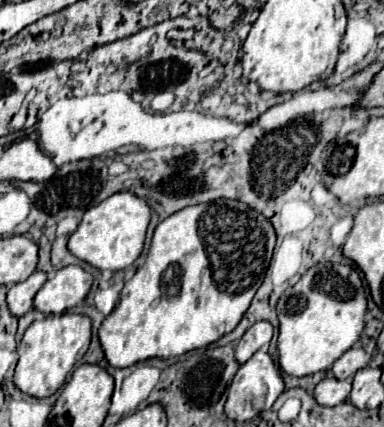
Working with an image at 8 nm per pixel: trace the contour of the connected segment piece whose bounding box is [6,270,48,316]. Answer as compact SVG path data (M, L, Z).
M34 272L30 274L24 282L16 282L8 288L6 300L8 300L8 308L14 316L22 316L32 308L32 300L34 294L40 290L40 286L46 282L46 274L44 272Z

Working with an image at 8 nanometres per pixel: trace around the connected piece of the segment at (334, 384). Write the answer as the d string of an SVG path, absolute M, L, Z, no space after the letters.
M324 378L316 388L314 388L314 398L318 404L324 406L336 406L348 400L352 390L352 380L336 380L336 378Z

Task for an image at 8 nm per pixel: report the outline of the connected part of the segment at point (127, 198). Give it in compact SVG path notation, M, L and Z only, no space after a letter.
M116 192L98 206L84 212L82 222L68 240L68 250L98 270L122 270L130 266L144 248L146 228L150 222L148 204L132 192Z

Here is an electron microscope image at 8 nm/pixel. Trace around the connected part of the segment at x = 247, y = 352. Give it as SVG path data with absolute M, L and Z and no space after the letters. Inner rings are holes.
M260 320L256 324L252 324L244 336L240 338L240 344L236 348L236 360L240 364L244 364L256 350L260 350L264 344L270 344L272 340L272 334L274 334L274 328L270 322L266 320Z

